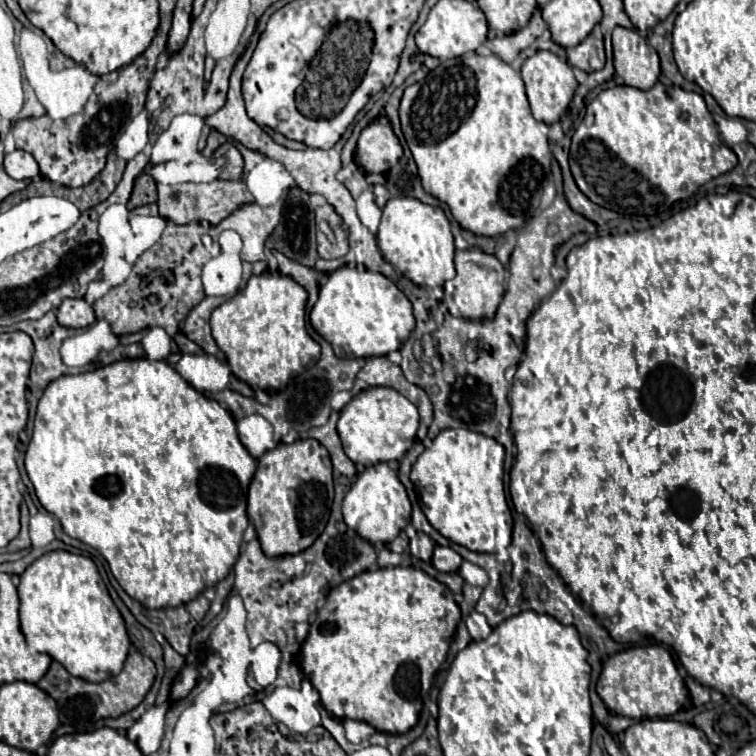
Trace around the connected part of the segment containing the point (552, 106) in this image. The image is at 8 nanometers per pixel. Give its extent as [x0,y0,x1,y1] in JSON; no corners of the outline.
[520,51,578,125]

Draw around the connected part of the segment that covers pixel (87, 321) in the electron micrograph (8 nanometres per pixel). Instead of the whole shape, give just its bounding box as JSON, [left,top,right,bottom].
[58,299,96,327]

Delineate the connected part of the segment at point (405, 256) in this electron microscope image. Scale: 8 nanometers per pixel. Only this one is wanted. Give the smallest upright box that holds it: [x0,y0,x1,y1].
[376,197,454,287]

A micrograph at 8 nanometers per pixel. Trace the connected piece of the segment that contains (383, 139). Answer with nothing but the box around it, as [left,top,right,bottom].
[358,121,402,173]

